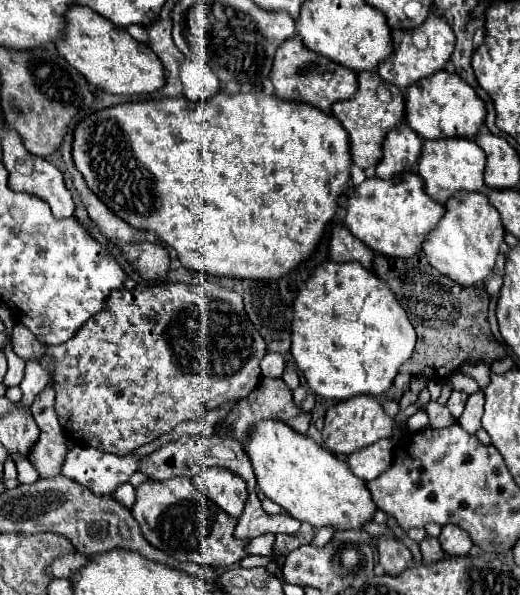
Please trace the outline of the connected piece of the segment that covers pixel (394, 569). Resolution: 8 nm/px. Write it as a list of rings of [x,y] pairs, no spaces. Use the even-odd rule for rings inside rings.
[[[380,537],[380,541],[378,541],[378,553],[380,553],[380,565],[384,567],[386,575],[394,577],[394,575],[402,573],[406,567],[410,567],[412,553],[398,539]]]

